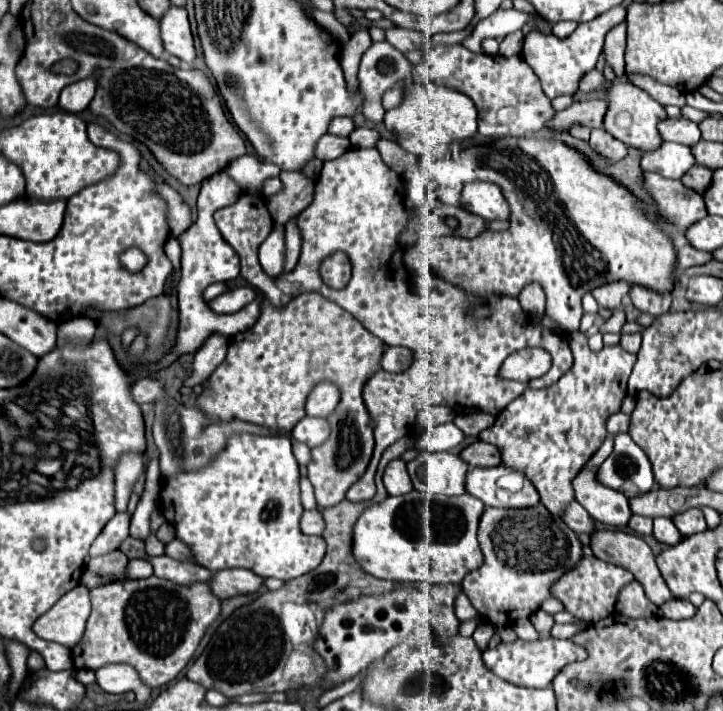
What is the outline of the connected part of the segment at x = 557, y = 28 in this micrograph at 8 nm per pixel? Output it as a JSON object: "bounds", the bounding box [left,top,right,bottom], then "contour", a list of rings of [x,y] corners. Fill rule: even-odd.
{"bounds":[552,21,578,37],"contour":[[[560,21],[560,23],[554,23],[554,25],[552,25],[552,31],[554,31],[554,35],[558,35],[558,37],[568,37],[568,35],[576,29],[576,25],[578,25],[578,23],[572,23],[572,21]]]}

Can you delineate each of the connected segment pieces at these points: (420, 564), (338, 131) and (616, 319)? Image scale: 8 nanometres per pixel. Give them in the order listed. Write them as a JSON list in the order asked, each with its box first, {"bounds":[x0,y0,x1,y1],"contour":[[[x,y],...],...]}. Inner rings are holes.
[{"bounds":[354,491,484,583],"contour":[[[410,491],[368,507],[354,525],[354,555],[362,571],[390,581],[460,583],[484,561],[476,533],[484,503],[472,495],[446,497]]]},{"bounds":[328,117,354,137],"contour":[[[336,117],[336,119],[332,119],[332,121],[330,121],[328,133],[348,137],[352,129],[354,129],[354,123],[352,123],[352,119],[350,119],[350,117]]]},{"bounds":[600,311,626,335],"contour":[[[616,311],[610,319],[606,319],[602,325],[600,325],[600,333],[606,335],[606,333],[620,333],[622,325],[626,323],[626,315],[624,311]]]}]

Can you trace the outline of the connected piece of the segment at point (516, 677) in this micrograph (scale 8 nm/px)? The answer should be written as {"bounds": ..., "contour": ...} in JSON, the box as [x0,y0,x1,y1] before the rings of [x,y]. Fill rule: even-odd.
{"bounds":[484,639,586,689],"contour":[[[538,639],[538,641],[514,641],[514,643],[500,643],[496,649],[486,649],[484,651],[484,663],[486,667],[502,677],[504,681],[508,683],[514,683],[514,685],[520,685],[520,687],[536,687],[536,689],[542,689],[542,687],[548,687],[550,681],[554,679],[554,675],[568,663],[572,661],[582,661],[586,659],[586,651],[578,645],[574,645],[572,641],[568,639]]]}

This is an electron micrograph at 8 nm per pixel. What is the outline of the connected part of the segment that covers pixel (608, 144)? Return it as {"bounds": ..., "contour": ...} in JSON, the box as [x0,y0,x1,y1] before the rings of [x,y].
{"bounds":[590,127,628,161],"contour":[[[604,127],[592,129],[590,143],[598,153],[610,157],[610,161],[618,161],[628,153],[628,145],[620,143],[618,139],[612,139],[612,135],[608,135],[608,131],[604,131]]]}

